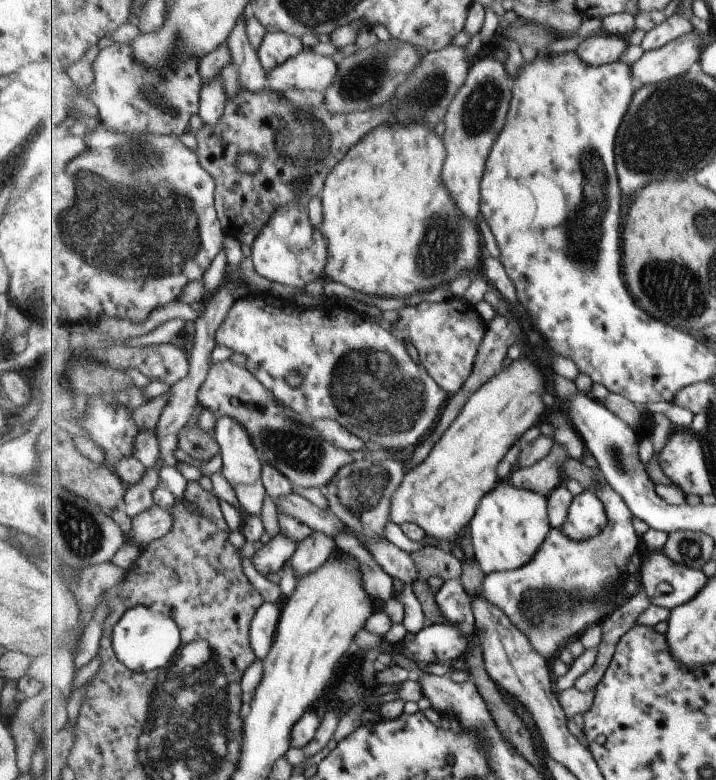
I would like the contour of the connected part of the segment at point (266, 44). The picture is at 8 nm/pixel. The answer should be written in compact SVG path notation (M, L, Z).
M283 32L267 33L258 49L261 65L266 73L272 72L305 50L301 38Z

